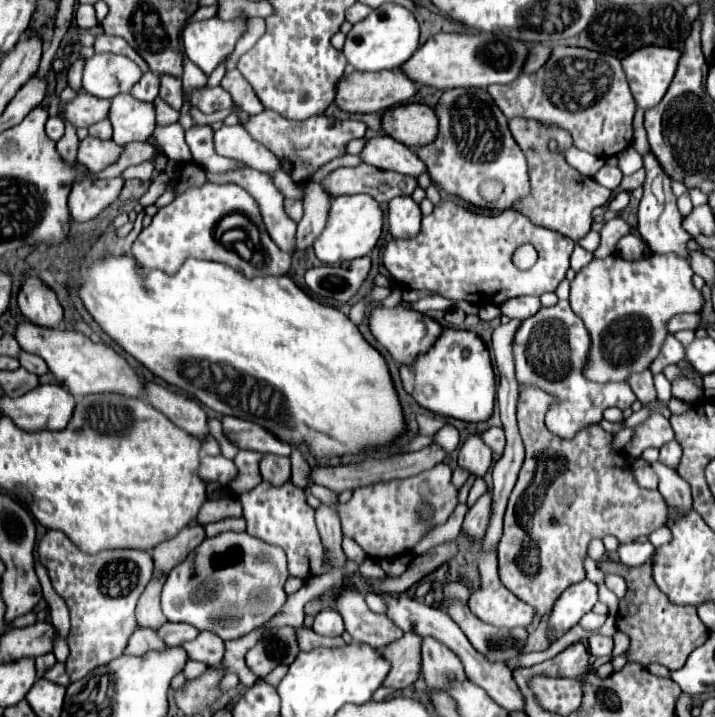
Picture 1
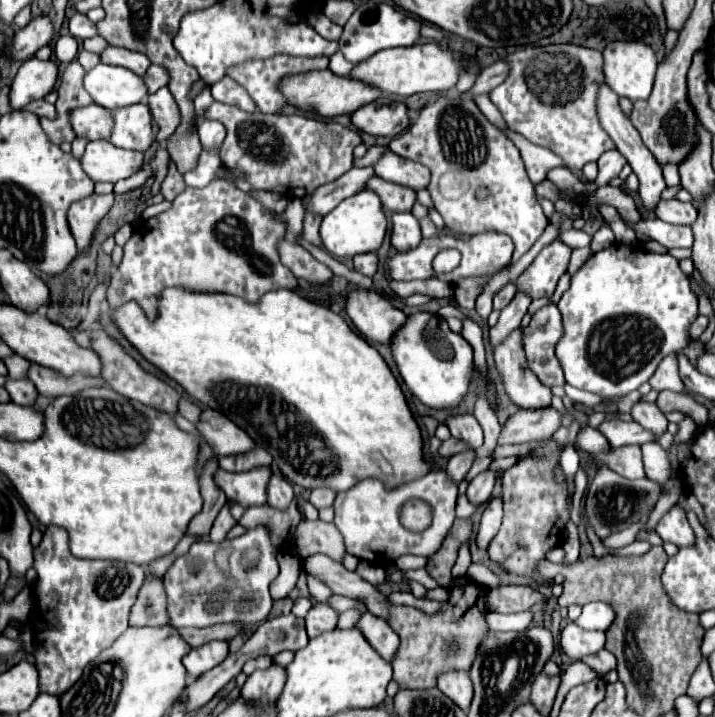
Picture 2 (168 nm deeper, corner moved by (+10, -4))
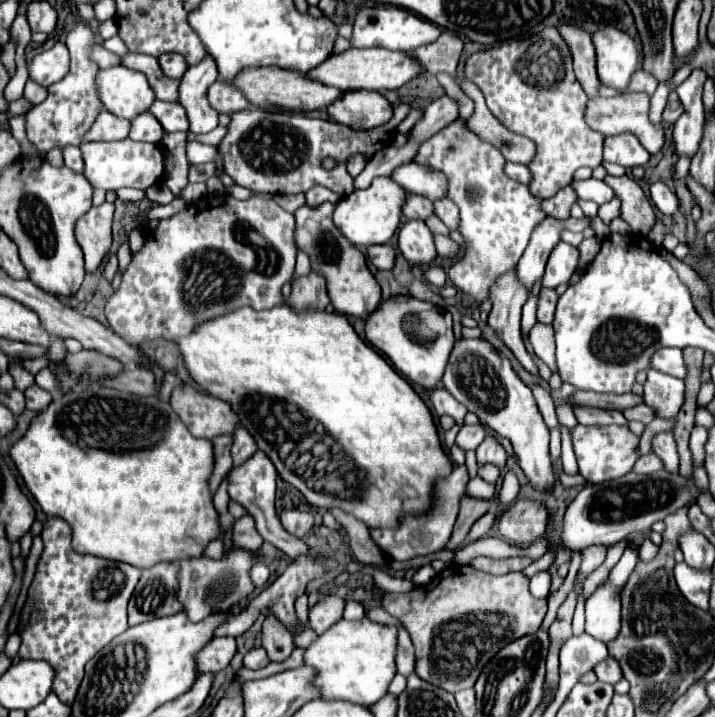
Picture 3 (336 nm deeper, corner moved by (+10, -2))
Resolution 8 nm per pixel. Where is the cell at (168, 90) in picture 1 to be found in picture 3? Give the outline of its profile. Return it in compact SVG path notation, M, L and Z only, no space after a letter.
M156 100L156 102L152 104L150 112L158 118L158 122L162 124L162 128L164 128L166 132L188 130L188 118L186 118L184 108L180 106L180 102Z

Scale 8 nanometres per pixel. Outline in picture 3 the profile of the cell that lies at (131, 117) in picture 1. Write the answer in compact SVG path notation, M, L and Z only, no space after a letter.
M138 114L134 120L130 120L130 138L132 140L140 140L140 142L150 142L150 144L158 144L162 140L162 126L160 122L150 114Z

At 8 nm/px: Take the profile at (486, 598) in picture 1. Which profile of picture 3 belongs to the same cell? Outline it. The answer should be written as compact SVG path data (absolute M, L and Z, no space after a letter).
M485 464L478 468L478 475L485 481L496 484L501 473L501 469L493 464Z

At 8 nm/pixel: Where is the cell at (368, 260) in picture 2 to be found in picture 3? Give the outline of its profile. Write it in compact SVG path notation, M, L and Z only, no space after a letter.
M390 244L370 246L366 250L366 256L370 264L374 264L378 270L390 270L394 266L394 248Z

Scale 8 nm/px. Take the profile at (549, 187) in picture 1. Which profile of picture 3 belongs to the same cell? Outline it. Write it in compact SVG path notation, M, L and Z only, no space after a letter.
M606 176L604 180L616 194L616 198L620 200L620 218L624 222L630 224L630 228L636 234L648 234L650 228L654 226L654 210L648 202L648 198L644 196L642 188L630 180L628 176Z

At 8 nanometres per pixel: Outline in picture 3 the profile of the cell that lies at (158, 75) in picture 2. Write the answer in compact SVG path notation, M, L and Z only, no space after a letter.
M162 54L158 58L158 62L160 62L164 76L168 76L172 80L182 78L182 74L186 70L186 62L184 62L184 58L180 58L180 54Z

